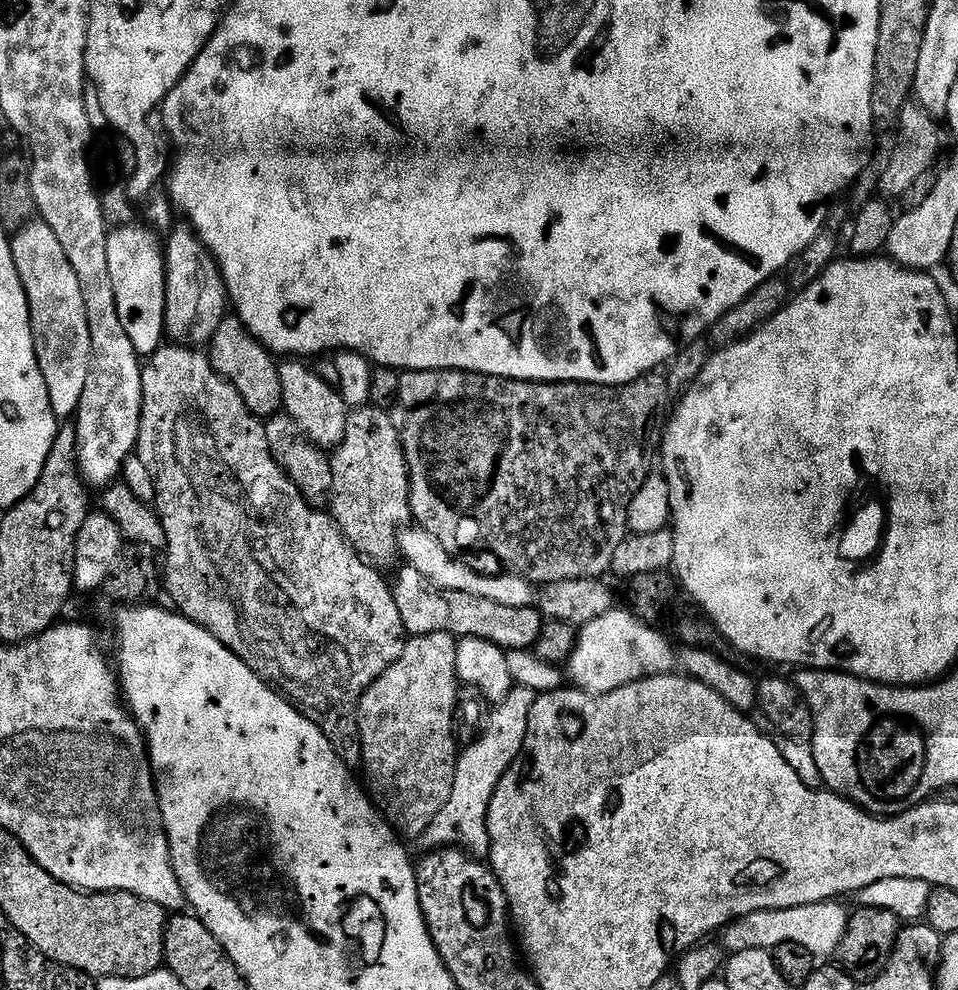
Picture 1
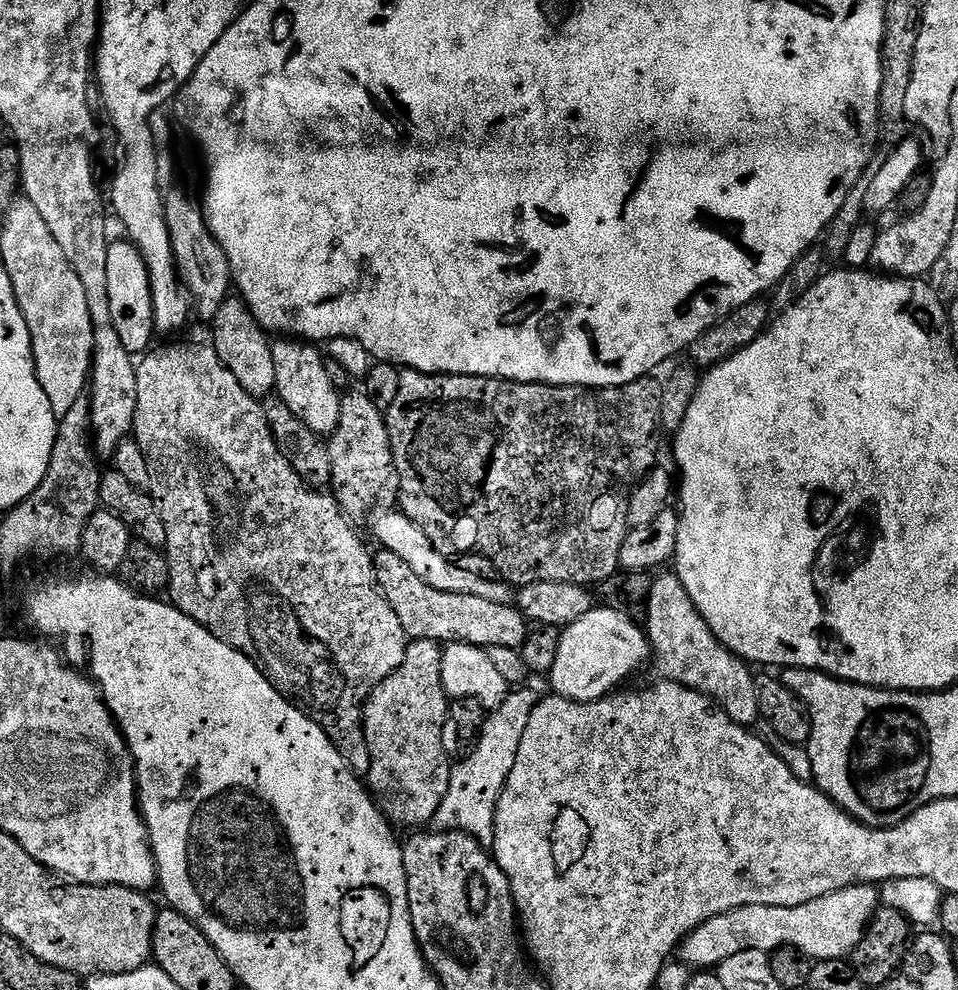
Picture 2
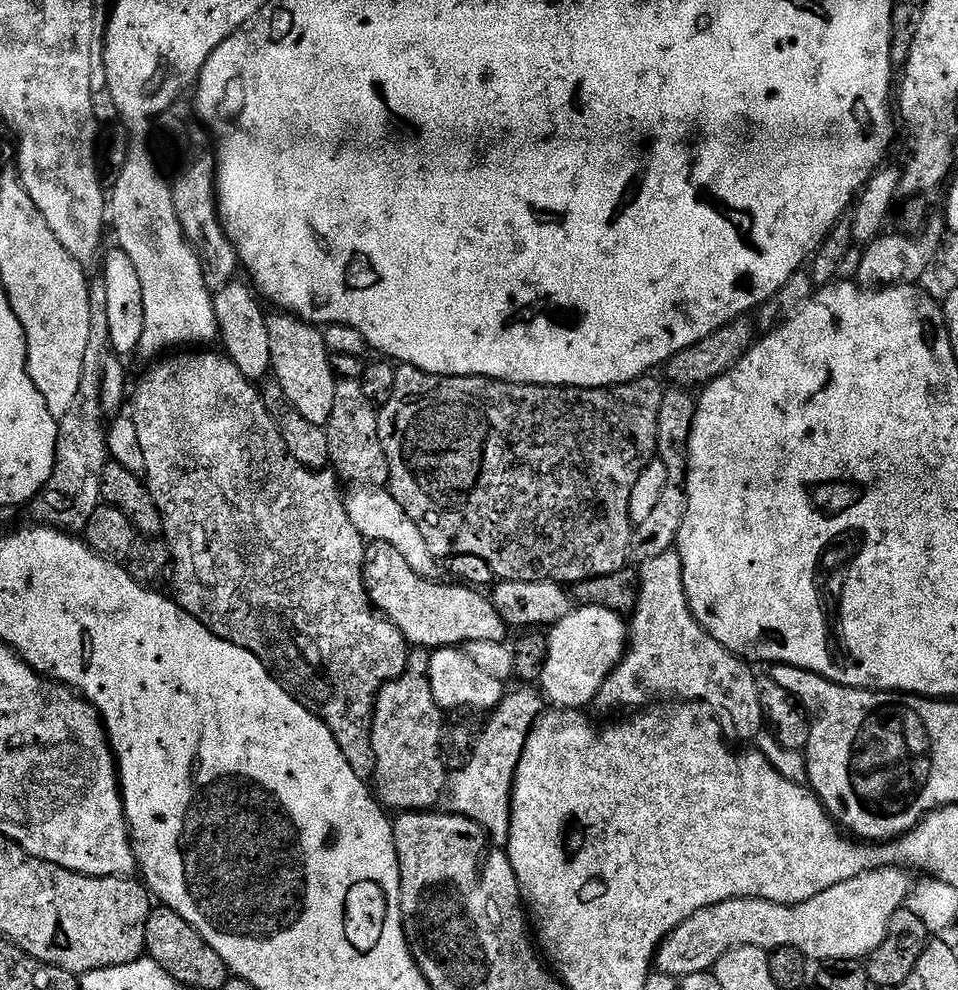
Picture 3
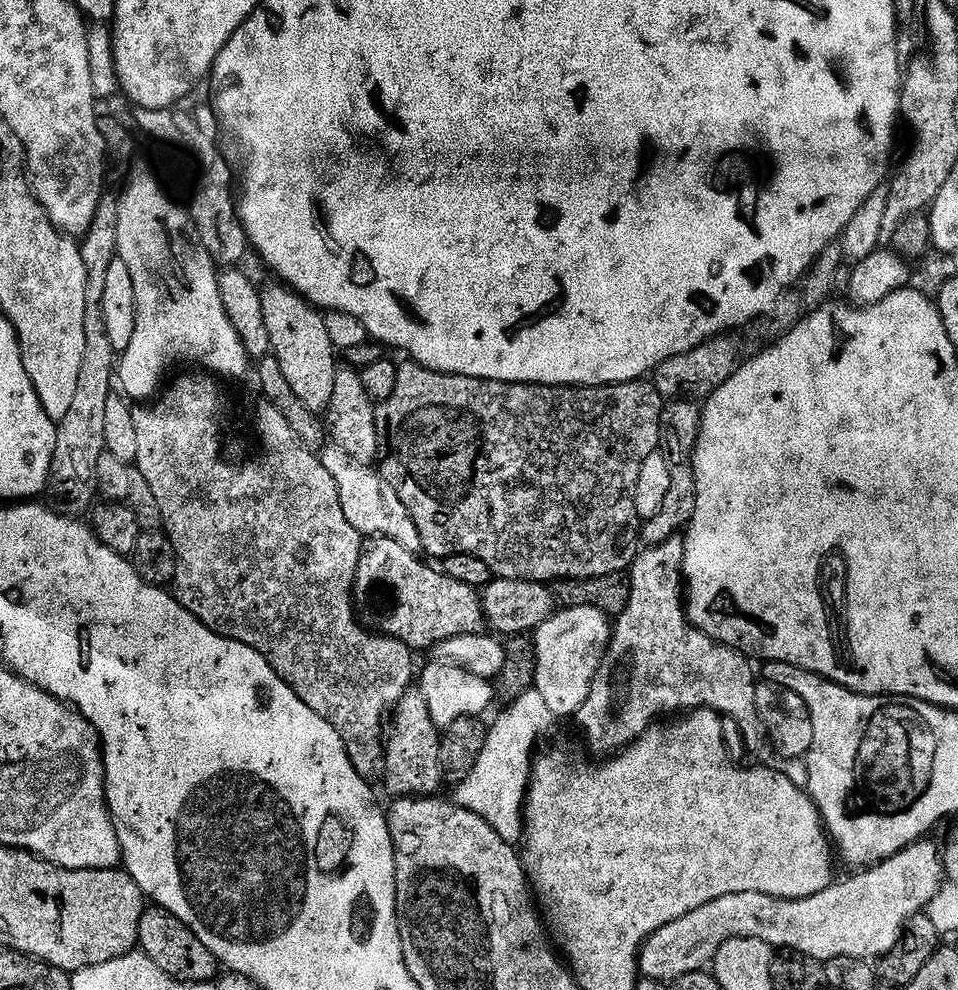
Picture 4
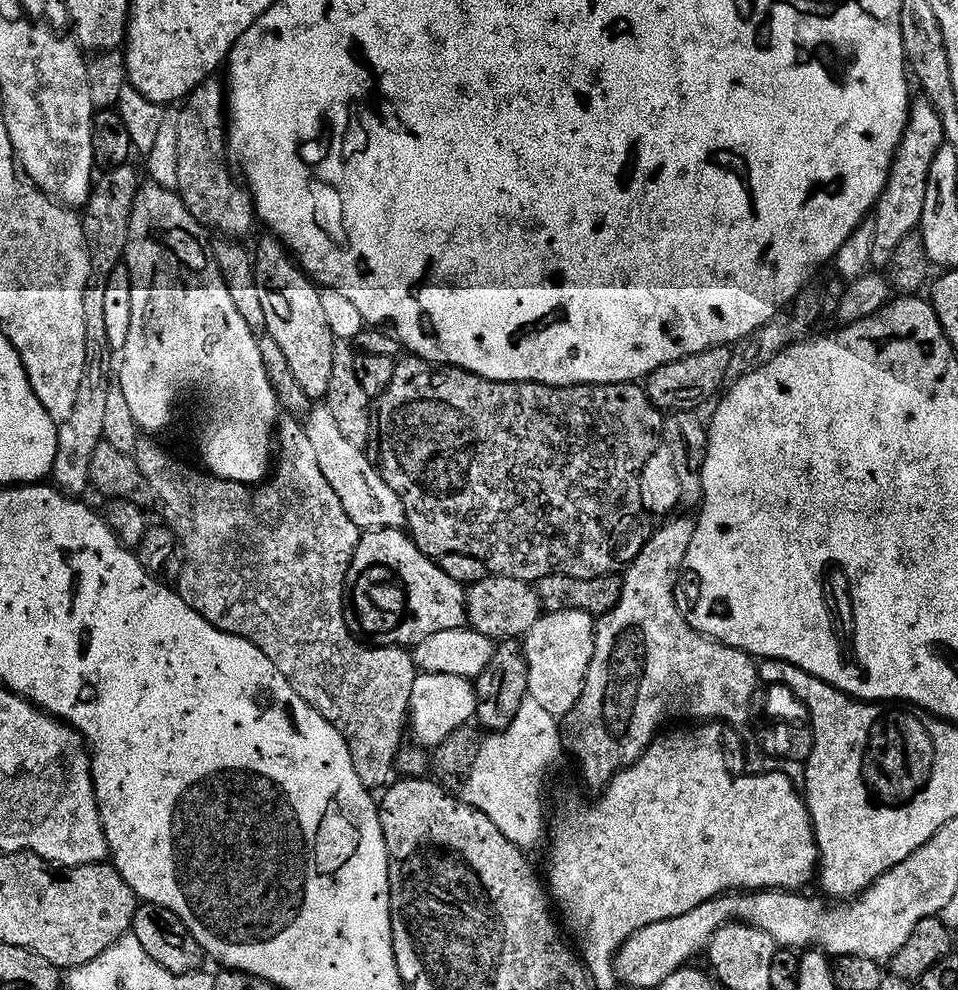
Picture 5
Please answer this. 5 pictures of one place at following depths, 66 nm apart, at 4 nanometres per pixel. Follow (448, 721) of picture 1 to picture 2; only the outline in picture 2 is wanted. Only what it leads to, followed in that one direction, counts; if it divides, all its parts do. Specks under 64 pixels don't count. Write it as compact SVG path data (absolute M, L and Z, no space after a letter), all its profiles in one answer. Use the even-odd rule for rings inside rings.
M412 640L406 658L402 658L402 666L381 682L364 703L364 733L370 750L366 787L388 823L397 829L420 830L431 825L438 814L438 806L442 806L446 798L446 790L450 790L454 764L448 761L448 748L444 745L444 724L449 723L450 697L442 682L443 654L444 648L437 641Z

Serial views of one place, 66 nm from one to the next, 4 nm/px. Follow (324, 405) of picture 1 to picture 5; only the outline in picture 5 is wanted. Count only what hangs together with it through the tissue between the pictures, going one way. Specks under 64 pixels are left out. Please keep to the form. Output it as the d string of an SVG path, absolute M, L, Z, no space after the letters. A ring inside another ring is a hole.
M271 234L265 236L265 240L254 248L254 263L258 299L262 302L262 311L266 313L266 334L274 338L274 342L278 342L298 386L302 386L302 394L306 394L313 402L323 401L330 388L330 373L334 370L338 341L330 330L330 326L326 326L326 313L322 310L322 298L320 297L321 289L313 283L308 273L296 263L288 249L275 236Z

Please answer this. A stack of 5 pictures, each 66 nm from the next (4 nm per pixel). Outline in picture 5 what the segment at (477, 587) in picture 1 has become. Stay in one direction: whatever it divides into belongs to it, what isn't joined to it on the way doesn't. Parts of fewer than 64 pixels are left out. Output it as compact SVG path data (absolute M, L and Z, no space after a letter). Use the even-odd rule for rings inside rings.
M318 404L305 417L304 425L313 443L314 454L317 455L318 466L327 482L338 495L346 516L361 531L376 531L380 527L403 529L407 525L405 507L394 490L384 480L375 463L362 452L359 445L350 442L338 427L334 414L327 405Z

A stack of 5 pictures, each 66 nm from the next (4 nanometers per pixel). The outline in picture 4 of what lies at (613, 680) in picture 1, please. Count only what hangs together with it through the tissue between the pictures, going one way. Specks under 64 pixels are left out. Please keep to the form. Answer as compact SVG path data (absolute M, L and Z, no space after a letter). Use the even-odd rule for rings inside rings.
M594 606L560 608L534 633L536 646L536 682L534 690L542 694L553 717L575 717L576 711L586 702L596 671L604 661L608 642L612 639L609 617Z

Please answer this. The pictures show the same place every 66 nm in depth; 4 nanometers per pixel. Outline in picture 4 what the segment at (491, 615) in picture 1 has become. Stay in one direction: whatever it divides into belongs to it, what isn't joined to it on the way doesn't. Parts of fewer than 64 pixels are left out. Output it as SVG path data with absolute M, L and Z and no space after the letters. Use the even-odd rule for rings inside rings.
M376 538L369 544L372 545L360 553L354 604L363 615L368 615L367 623L373 629L393 636L413 650L432 650L446 638L485 631L484 605L477 589L454 582L454 578L437 569L435 572L428 564L420 564L421 557L398 542Z

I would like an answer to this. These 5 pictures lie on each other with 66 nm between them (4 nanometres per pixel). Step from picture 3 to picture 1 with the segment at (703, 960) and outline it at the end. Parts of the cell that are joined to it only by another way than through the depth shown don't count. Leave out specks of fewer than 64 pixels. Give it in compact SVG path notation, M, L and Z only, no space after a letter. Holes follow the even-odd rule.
M824 900L821 904L807 904L797 908L779 908L778 910L758 910L732 921L723 929L724 944L729 953L742 950L775 950L786 942L798 942L798 946L806 946L813 956L828 958L833 955L842 942L842 934L846 934L846 926L850 915L843 903L836 900Z

